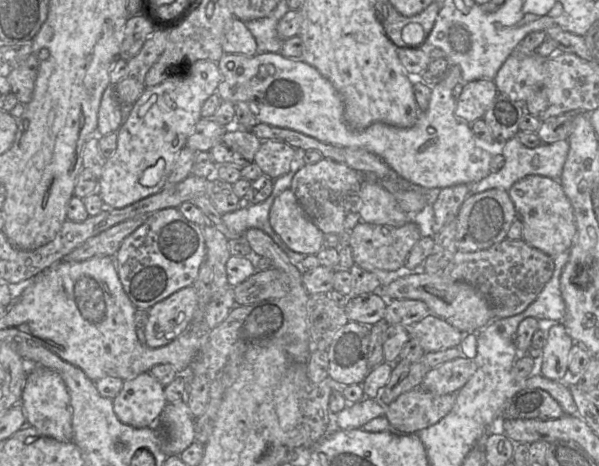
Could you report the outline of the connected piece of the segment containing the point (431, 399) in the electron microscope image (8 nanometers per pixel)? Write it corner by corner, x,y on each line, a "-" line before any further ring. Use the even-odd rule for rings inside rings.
421,387
401,394
385,406
384,416
399,433
417,433
446,416
456,394
436,395

